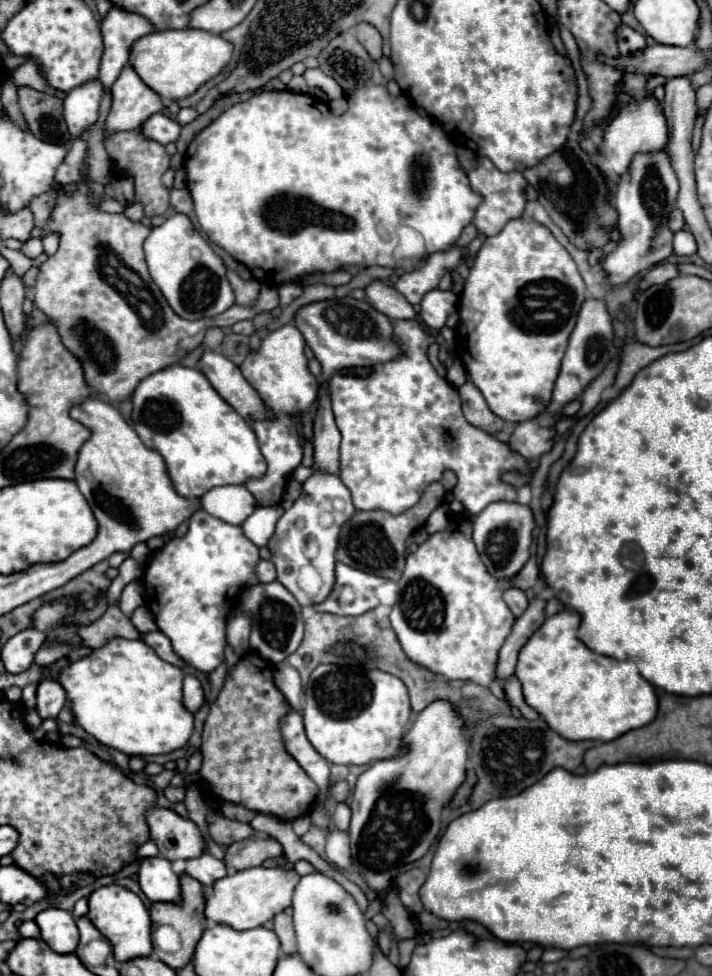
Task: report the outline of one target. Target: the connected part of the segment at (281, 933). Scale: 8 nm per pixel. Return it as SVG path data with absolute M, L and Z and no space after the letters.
M286 908L284 912L274 916L274 932L280 938L282 954L284 956L296 954L296 936L292 930L292 908Z

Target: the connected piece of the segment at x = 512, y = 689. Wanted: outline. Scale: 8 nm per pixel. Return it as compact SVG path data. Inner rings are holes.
M510 676L510 678L504 682L504 692L506 692L506 700L508 700L508 704L510 704L510 706L514 706L514 708L518 708L518 710L522 712L522 716L524 716L524 718L534 720L534 718L538 716L538 714L536 714L536 710L534 710L534 708L530 708L530 706L526 704L526 700L524 700L524 696L522 696L520 682L518 682L518 678L516 678L516 676Z

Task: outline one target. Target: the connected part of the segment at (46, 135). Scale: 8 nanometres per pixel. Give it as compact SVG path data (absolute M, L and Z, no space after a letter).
M22 86L18 88L18 106L36 138L52 144L68 144L70 134L62 116L62 100L58 96Z

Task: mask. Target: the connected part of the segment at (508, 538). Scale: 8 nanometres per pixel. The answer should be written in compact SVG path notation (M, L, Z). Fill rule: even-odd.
M494 502L474 518L474 542L478 554L482 556L482 562L486 564L488 572L494 578L504 578L504 576L510 578L518 574L518 570L530 558L534 528L536 528L536 520L532 508L518 502Z

